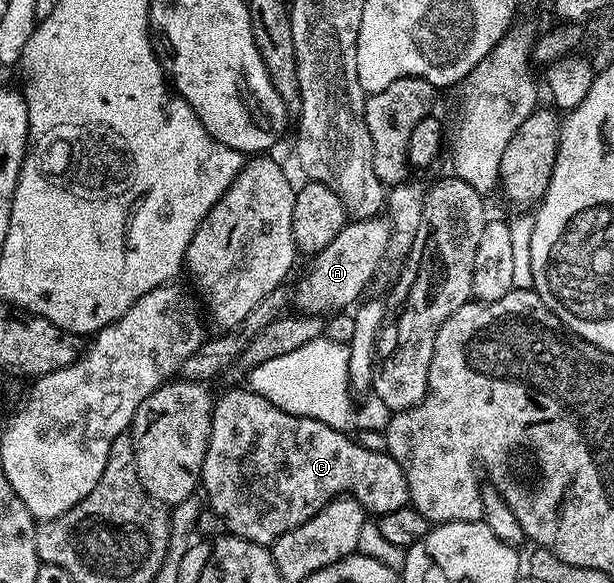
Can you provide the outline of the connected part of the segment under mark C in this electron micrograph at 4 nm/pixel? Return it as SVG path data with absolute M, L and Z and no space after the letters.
M250 387L231 389L228 393L221 394L220 397L218 394L217 400L214 402L211 410L211 430L209 431L209 441L207 443L207 450L205 451L205 459L203 460L201 489L207 492L207 501L211 504L212 511L223 520L223 525L227 528L224 530L230 536L240 537L241 539L252 541L264 547L274 545L277 539L281 539L281 535L285 535L289 531L301 527L301 523L313 519L313 515L317 515L317 511L324 509L336 497L350 495L363 504L363 508L368 514L375 513L374 515L382 515L389 511L408 508L411 500L409 483L405 479L405 471L401 471L397 459L393 459L390 453L382 449L366 449L365 446L359 444L358 440L351 438L350 441L347 437L350 436L344 430L329 427L317 419L298 417L297 415L289 415L285 411L281 411L273 403L269 403L267 399L253 392Z

